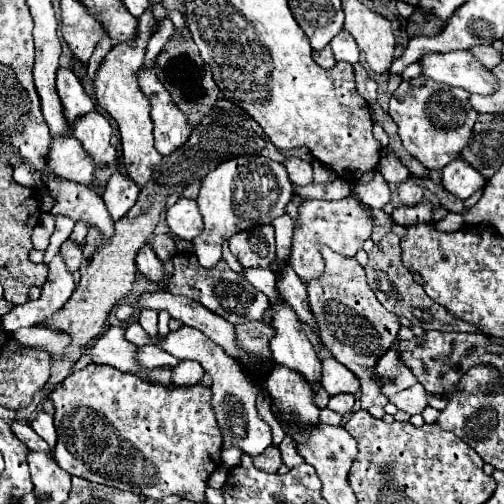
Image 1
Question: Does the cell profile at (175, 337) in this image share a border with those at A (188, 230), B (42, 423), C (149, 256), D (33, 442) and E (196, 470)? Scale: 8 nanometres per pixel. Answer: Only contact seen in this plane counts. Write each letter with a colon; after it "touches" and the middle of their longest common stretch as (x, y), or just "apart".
A: apart
B: apart
C: apart
D: apart
E: touches (216, 418)

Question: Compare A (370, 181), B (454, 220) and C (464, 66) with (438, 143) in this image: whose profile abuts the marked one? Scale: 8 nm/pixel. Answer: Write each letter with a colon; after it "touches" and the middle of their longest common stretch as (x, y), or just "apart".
A: apart
B: apart
C: touches (446, 84)

